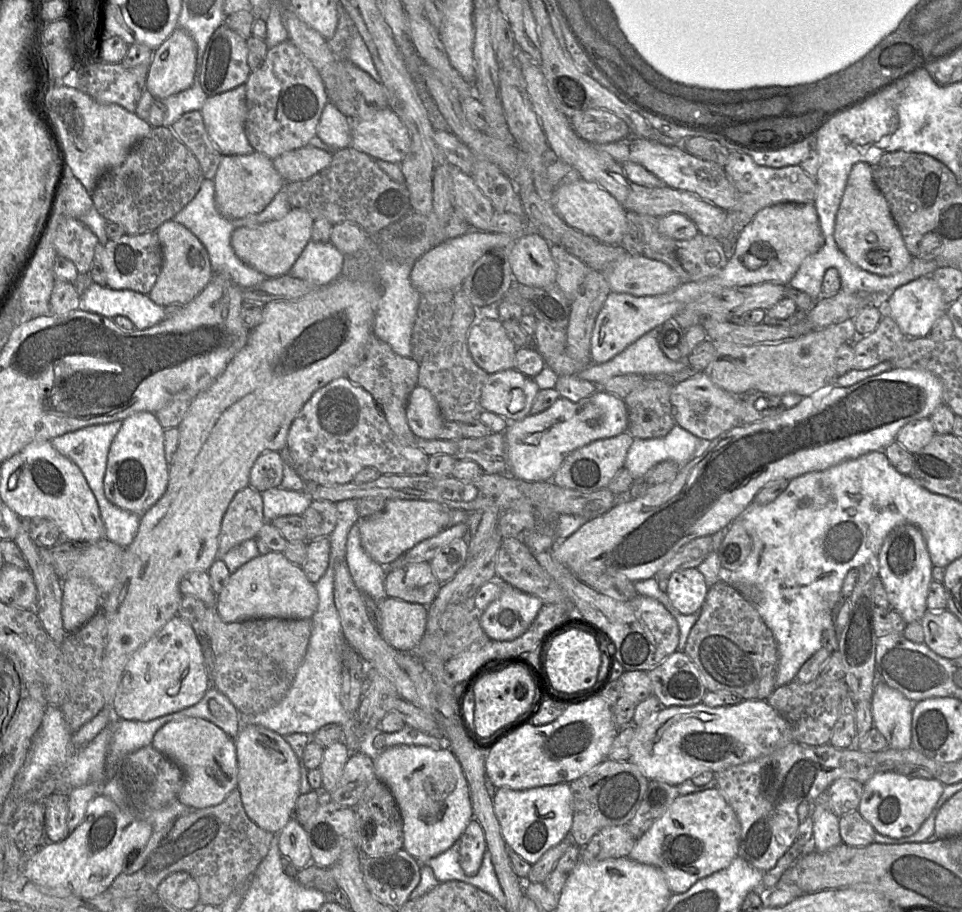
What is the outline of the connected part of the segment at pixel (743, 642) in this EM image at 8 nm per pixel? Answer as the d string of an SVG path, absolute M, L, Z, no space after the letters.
M719 580L713 584L692 627L684 652L698 668L707 691L727 691L743 700L767 700L776 689L778 645L773 632L754 605L728 583Z

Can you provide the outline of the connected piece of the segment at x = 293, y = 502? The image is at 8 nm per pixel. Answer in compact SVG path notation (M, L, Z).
M282 487L261 494L265 522L269 523L281 516L302 516L314 501L307 491L292 491Z

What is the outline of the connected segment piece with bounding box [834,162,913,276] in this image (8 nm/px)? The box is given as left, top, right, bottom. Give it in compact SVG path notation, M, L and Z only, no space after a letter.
M853 165L836 216L834 238L839 249L855 265L870 273L891 276L902 272L913 256L908 252L889 205L877 188L871 165Z

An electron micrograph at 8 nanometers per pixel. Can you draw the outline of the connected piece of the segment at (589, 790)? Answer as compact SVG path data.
M605 759L589 772L569 783L573 793L573 821L569 837L573 844L584 847L601 829L608 826L626 825L636 813L648 788L649 779L630 760Z

